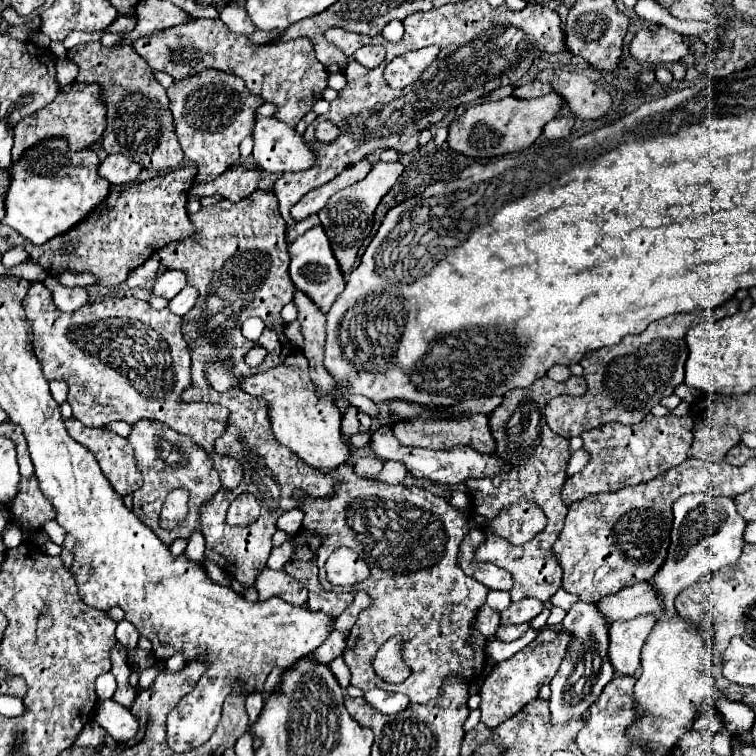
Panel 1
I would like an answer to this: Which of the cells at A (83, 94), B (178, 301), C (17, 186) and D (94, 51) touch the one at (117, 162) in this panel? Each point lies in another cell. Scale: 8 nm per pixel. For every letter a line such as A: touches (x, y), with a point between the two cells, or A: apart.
A: apart
B: apart
C: touches (102, 176)
D: touches (127, 157)

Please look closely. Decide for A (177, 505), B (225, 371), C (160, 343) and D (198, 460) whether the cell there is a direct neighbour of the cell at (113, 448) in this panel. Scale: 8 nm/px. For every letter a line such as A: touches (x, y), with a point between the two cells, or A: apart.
A: apart
B: apart
C: touches (85, 424)
D: touches (136, 465)

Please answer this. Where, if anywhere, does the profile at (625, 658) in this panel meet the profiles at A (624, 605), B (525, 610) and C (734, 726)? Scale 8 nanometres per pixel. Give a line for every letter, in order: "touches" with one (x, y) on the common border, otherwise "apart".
A: touches (634, 617)
B: apart
C: apart

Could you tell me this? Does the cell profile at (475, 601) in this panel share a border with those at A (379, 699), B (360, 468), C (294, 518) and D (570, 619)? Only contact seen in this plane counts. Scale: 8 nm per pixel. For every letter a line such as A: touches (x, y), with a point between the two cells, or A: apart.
A: touches (391, 691)
B: touches (358, 475)
C: touches (304, 516)
D: apart

